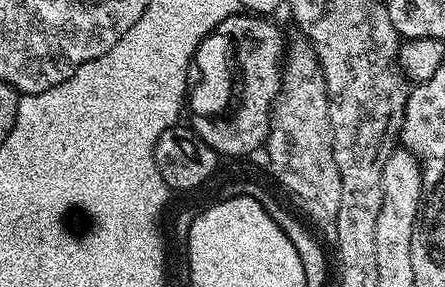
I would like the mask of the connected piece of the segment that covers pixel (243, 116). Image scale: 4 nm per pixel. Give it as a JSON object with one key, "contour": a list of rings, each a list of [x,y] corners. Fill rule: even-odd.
{"contour":[[[264,19],[264,44],[260,44],[260,48],[264,48],[264,52],[268,52],[268,56],[255,56],[252,53],[252,44],[256,44],[256,40],[248,40],[248,44],[240,44],[240,49],[234,53],[234,59],[240,63],[240,80],[238,76],[238,84],[240,88],[240,101],[236,104],[236,113],[229,118],[228,124],[224,120],[211,120],[208,116],[200,116],[196,121],[190,124],[192,131],[198,134],[198,138],[202,138],[202,142],[206,142],[206,146],[214,149],[217,157],[224,156],[248,156],[251,152],[256,152],[265,147],[268,142],[268,131],[270,130],[270,118],[272,117],[272,103],[275,102],[276,96],[280,93],[280,74],[282,71],[282,44],[280,48],[280,28],[271,19]]]}

